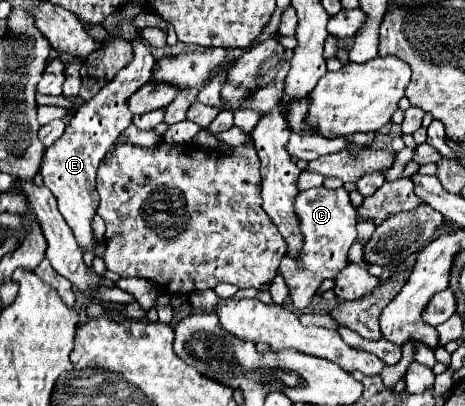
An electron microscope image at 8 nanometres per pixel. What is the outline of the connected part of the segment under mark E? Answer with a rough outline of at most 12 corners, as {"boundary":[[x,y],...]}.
{"boundary":[[150,46],[134,56],[62,138],[40,174],[82,252],[96,252],[96,170],[132,122],[128,98],[150,82]]}

